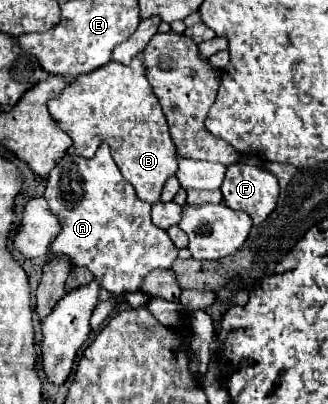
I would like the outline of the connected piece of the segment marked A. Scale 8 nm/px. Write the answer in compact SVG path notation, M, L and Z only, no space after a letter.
M101 144L93 158L79 158L73 150L67 150L67 154L49 172L43 196L49 202L49 208L53 208L53 212L57 212L61 220L61 232L51 244L51 254L67 254L73 266L89 268L101 282L101 286L113 296L119 296L125 290L139 290L143 278L151 270L171 268L177 260L179 248L173 244L165 230L157 228L151 222L151 204L137 198L133 186L121 176L107 144Z

